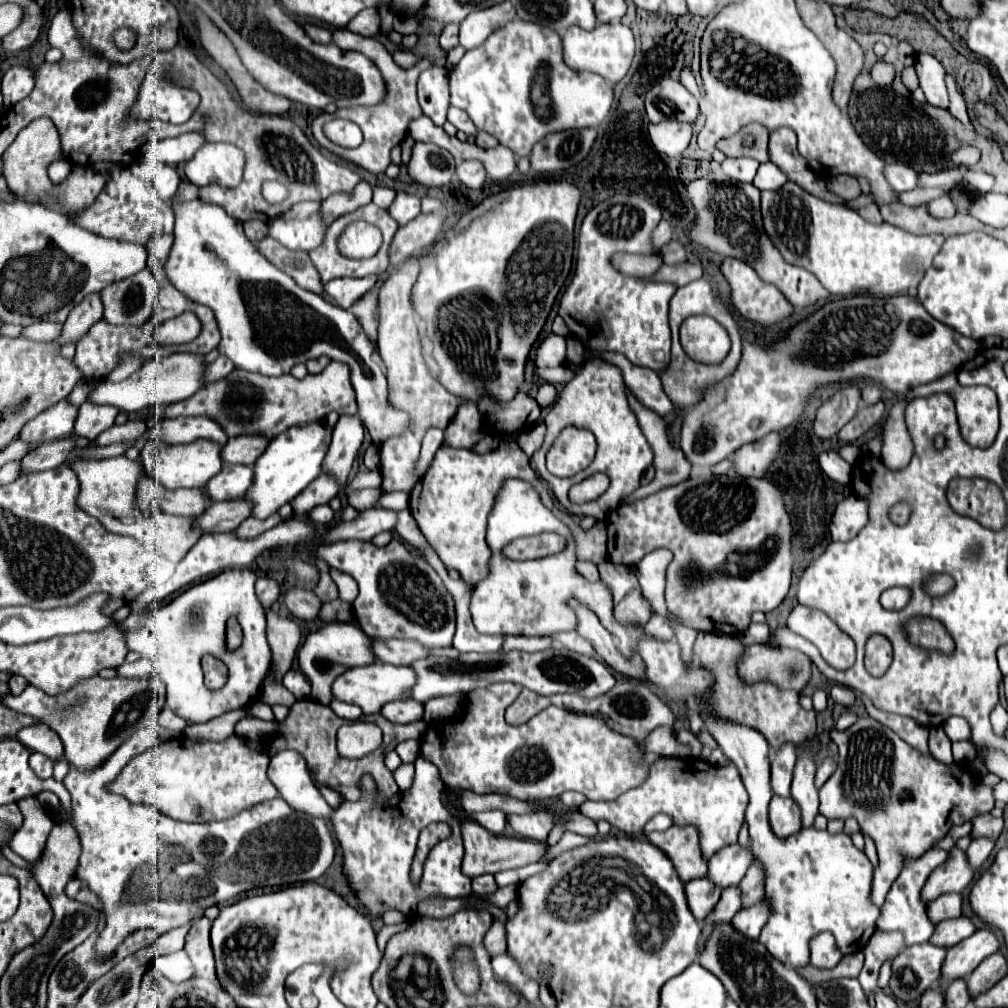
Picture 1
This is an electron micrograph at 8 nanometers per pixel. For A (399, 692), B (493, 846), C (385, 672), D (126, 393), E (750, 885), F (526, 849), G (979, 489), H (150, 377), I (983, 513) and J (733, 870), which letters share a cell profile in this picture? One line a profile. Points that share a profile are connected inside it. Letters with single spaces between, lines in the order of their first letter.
A C
B F
D H
E
G I
J

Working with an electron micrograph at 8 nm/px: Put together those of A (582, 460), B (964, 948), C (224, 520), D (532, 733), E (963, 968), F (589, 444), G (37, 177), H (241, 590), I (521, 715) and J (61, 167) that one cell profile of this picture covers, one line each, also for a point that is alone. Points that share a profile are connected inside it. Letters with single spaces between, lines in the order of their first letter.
A F
B E
C
D
G
H
I
J

